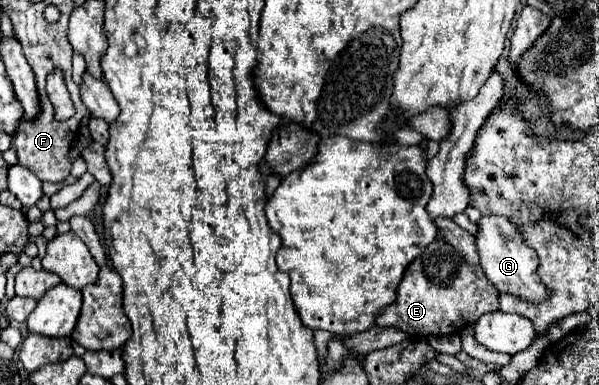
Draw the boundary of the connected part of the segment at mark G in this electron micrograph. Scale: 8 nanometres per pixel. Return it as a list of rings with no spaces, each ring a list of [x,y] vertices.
[[[497,215],[481,217],[477,225],[479,225],[477,249],[481,255],[481,267],[487,279],[497,287],[497,291],[515,295],[521,301],[527,301],[533,305],[547,301],[551,297],[551,291],[549,287],[545,287],[545,283],[541,283],[541,277],[537,275],[539,257],[531,247],[523,243],[517,227],[505,217],[497,217]]]

